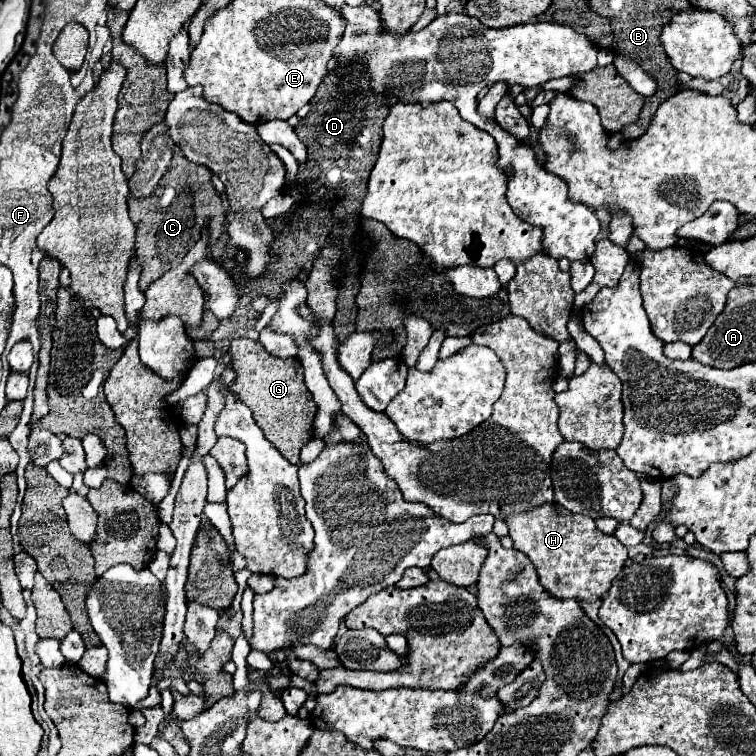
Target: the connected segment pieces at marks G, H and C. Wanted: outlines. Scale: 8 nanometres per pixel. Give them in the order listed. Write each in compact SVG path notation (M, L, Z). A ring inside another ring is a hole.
M241 337L231 339L229 361L237 371L233 391L245 405L249 405L253 419L263 429L265 437L279 449L279 453L283 453L283 457L287 457L287 461L297 465L301 447L313 439L313 419L317 413L317 405L305 387L303 367L299 359L275 357L267 353L259 341Z
M557 503L539 505L527 513L513 513L511 517L505 517L505 523L515 549L523 551L533 561L541 585L559 599L601 599L609 591L611 581L621 573L627 559L627 547L613 535L599 533L595 519L567 513L567 509Z
M179 149L173 151L173 161L169 173L159 181L157 189L145 197L129 197L129 217L137 223L137 261L141 263L139 289L145 291L155 279L165 275L171 267L177 267L187 251L199 241L199 229L205 219L209 219L211 239L209 245L225 231L225 209L223 199L211 185L213 173L197 163L187 161Z

